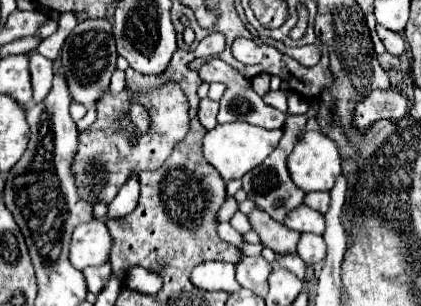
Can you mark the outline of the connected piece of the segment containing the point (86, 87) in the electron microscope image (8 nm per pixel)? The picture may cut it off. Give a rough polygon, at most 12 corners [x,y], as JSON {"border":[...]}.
{"border":[[107,19],[79,23],[61,61],[73,101],[93,107],[117,59]]}

